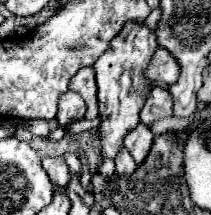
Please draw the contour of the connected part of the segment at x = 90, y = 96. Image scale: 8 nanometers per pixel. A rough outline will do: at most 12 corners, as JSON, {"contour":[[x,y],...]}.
{"contour":[[82,68],[72,80],[86,100],[86,120],[94,120],[96,74],[94,68]]}

